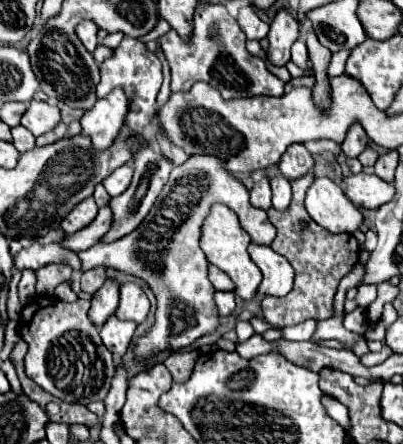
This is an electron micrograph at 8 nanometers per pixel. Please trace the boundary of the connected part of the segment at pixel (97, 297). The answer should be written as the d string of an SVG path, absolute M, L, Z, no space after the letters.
M105 281L105 285L93 295L89 319L95 327L101 327L111 315L115 315L115 309L119 305L119 285L115 281Z

